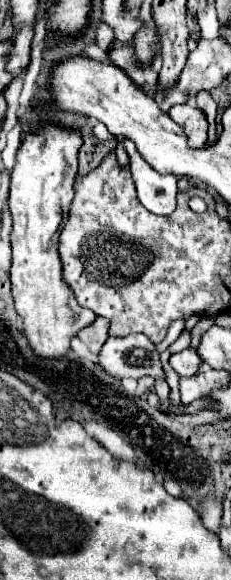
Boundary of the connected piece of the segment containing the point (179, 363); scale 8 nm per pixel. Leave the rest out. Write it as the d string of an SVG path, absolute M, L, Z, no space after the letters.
M187 348L183 352L177 352L177 354L171 354L171 360L169 364L175 368L175 372L179 376L195 376L197 370L199 370L199 364L201 364L201 358L195 350Z

